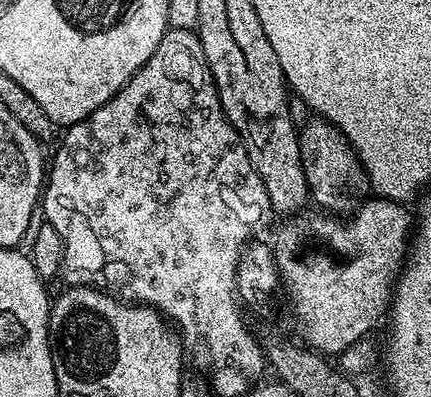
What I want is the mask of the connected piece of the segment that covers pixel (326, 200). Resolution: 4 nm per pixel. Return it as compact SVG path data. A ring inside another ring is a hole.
M314 117L301 129L298 143L304 177L307 178L310 190L309 198L314 203L318 202L323 212L333 213L338 217L357 211L366 202L372 188L357 153L350 148L350 142L340 133L340 129L321 117Z

